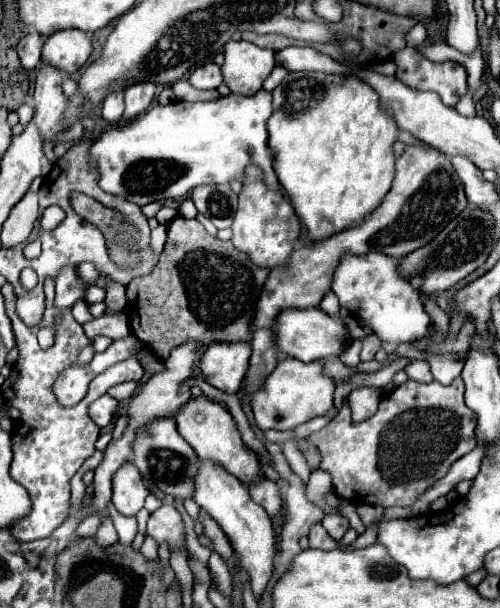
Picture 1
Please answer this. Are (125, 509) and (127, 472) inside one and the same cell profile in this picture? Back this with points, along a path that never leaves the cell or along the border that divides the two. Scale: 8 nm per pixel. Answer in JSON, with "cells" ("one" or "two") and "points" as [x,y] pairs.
{"cells":"one","points":[[132,509]]}

